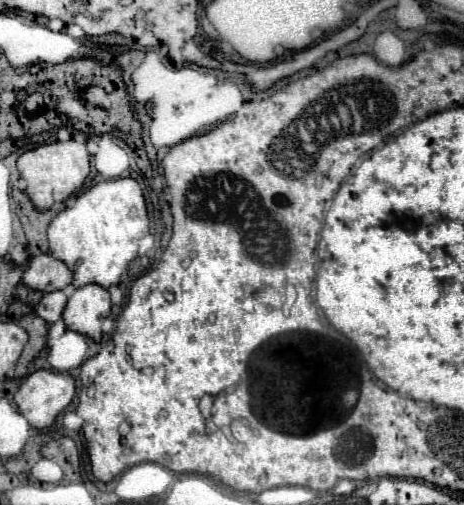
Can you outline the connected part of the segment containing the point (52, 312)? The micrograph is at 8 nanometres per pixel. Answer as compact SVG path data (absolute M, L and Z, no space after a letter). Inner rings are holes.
M58 290L58 292L50 292L50 294L44 294L44 298L40 300L40 304L36 306L36 314L48 324L56 324L60 318L62 318L62 312L64 312L64 306L66 306L66 292Z

